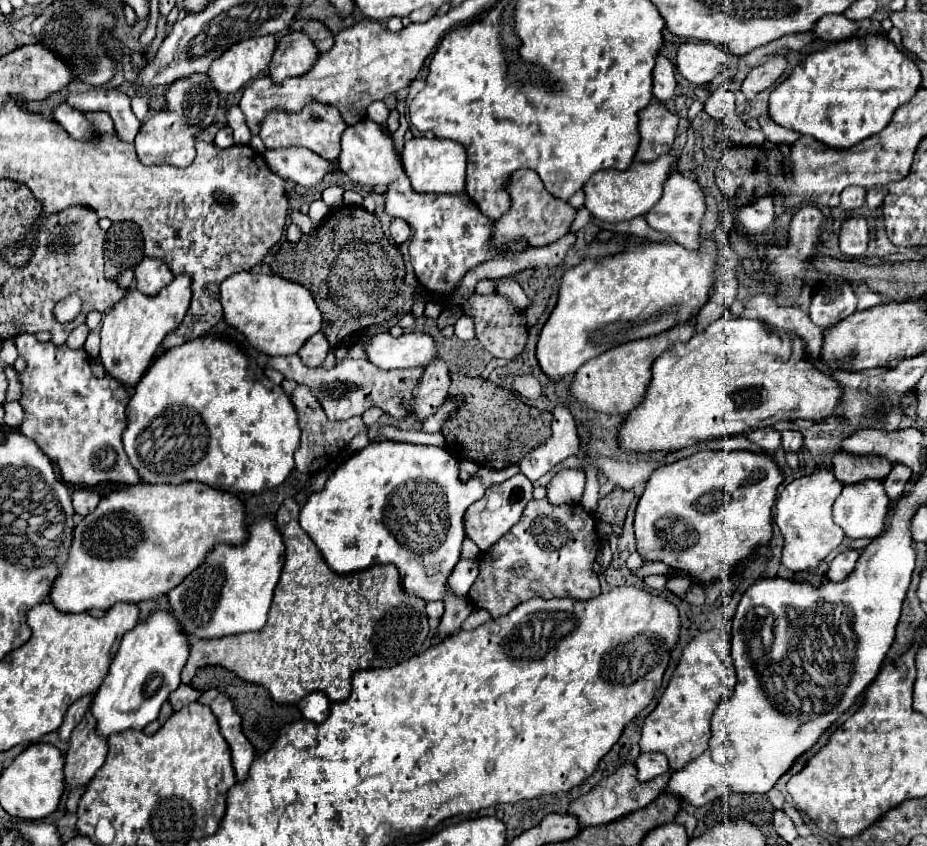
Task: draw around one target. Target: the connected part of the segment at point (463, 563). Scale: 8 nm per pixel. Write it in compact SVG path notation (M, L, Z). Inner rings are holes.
M474 556L474 558L462 558L456 564L454 572L450 574L450 578L448 578L450 584L448 586L450 586L450 590L454 594L464 596L472 588L476 576L478 576L478 556Z

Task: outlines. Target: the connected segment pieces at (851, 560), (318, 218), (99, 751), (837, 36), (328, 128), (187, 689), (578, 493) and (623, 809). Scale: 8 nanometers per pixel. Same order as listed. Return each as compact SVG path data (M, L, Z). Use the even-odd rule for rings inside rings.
M846 550L846 552L836 554L836 558L834 558L834 560L830 562L830 566L828 566L826 576L828 576L832 582L842 582L842 580L848 578L850 572L854 570L858 556L860 556L858 550Z
M316 200L316 202L312 202L312 206L310 206L310 212L308 212L310 220L312 220L316 226L320 226L328 214L330 214L330 210L328 210L328 206L326 206L322 200Z
M86 712L82 722L74 728L70 736L64 774L66 774L66 786L70 786L72 790L76 786L88 784L94 778L96 770L104 764L104 758L108 754L108 740L98 738L94 730L96 730L96 722Z
M840 14L840 16L824 16L822 22L816 22L814 32L822 40L842 42L846 38L852 38L858 32L858 22L850 22L844 14Z
M310 102L306 108L298 114L284 114L284 112L272 112L266 116L266 120L260 124L260 138L266 148L288 148L288 146L302 146L308 148L322 158L334 162L340 154L340 136L346 128L346 122L334 110L332 106Z
M180 684L178 690L174 690L174 694L170 694L170 704L174 706L174 710L180 710L184 706L188 706L190 702L198 700L200 698L200 692L194 690L190 684Z
M560 470L546 486L546 498L552 504L578 504L582 498L582 470Z
M632 762L622 764L608 778L600 780L590 792L586 792L578 800L574 800L570 804L570 808L568 808L568 814L578 816L582 828L586 828L586 826L602 826L602 824L614 822L614 820L618 820L622 816L628 816L628 814L636 812L638 808L648 806L648 802L658 798L660 792L664 792L664 786L666 786L668 778L670 778L670 772L662 774L662 776L650 780L650 782L638 782L636 780L636 766Z

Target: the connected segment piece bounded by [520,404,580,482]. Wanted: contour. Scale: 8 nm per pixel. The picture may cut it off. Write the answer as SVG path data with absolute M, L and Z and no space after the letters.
M556 404L552 420L552 436L548 442L538 446L534 452L530 452L526 458L522 458L520 468L522 474L536 482L540 476L544 476L548 470L552 470L556 464L570 456L578 456L578 434L576 434L576 422L568 410L566 404Z

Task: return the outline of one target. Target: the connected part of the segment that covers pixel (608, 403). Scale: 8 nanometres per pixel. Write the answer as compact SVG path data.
M686 322L682 326L676 326L674 330L666 330L666 334L658 334L654 338L634 340L620 346L614 346L600 354L598 358L592 358L592 362L586 362L578 368L574 382L572 382L572 396L578 402L586 402L588 408L596 412L610 412L626 416L636 404L642 402L646 388L650 384L650 366L652 362L670 348L676 338L692 338L694 336L694 322Z

